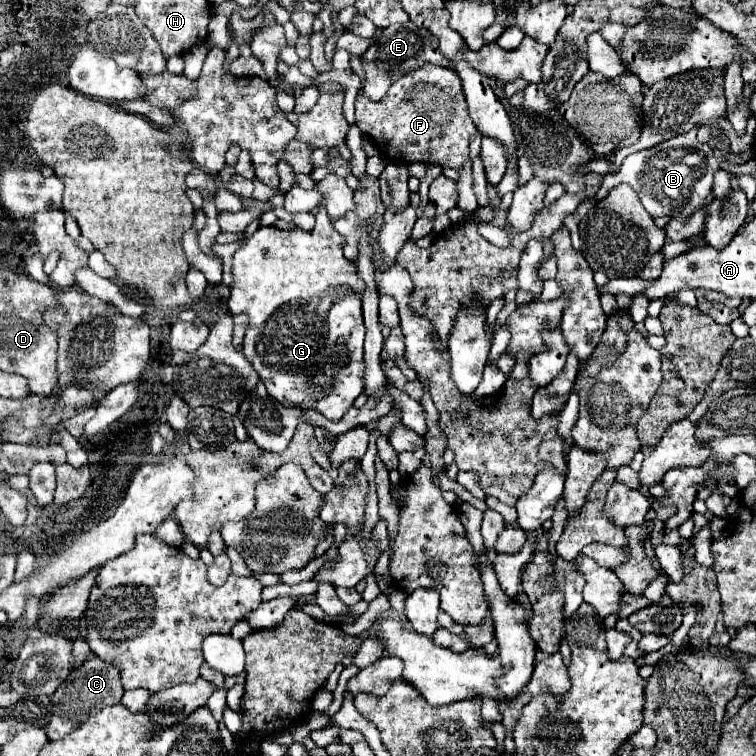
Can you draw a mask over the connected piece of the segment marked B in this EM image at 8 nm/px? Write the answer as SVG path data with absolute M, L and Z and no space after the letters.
M692 128L686 134L662 142L660 146L652 146L652 150L626 156L620 170L612 176L612 186L622 182L642 184L632 188L652 218L688 218L700 210L700 206L704 206L704 198L708 198L712 192L712 176L720 168L710 144L700 144L696 140L696 130L698 128Z

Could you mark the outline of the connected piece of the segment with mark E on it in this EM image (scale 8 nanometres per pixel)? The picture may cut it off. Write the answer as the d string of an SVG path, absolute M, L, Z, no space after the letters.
M414 22L388 26L386 30L382 30L382 34L376 38L376 42L362 54L362 68L366 74L366 80L362 82L360 94L378 102L384 98L384 94L388 92L388 86L396 78L400 78L412 70L418 70L424 64L434 64L434 66L444 66L444 68L456 66L456 62L448 62L446 58L440 56L436 36L430 34L426 28L418 28Z

